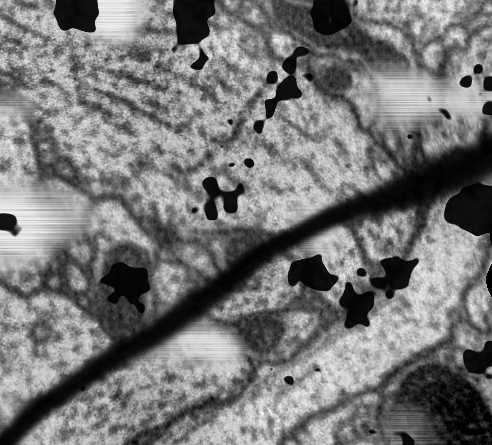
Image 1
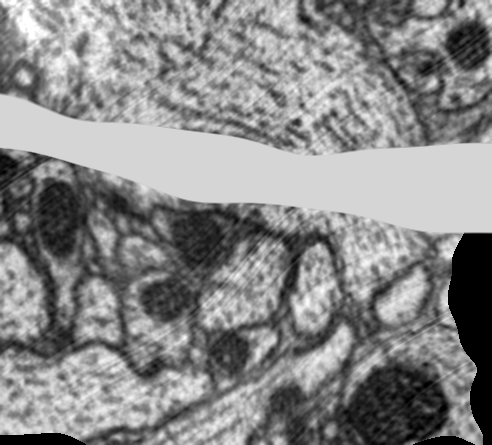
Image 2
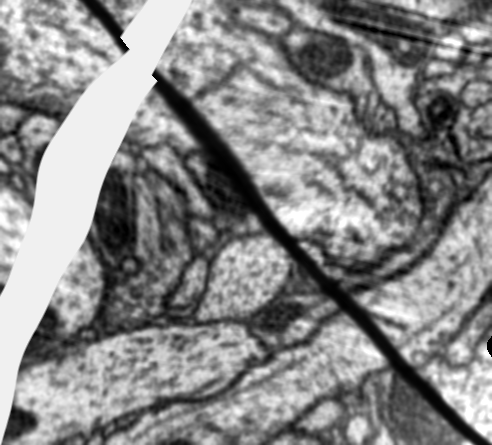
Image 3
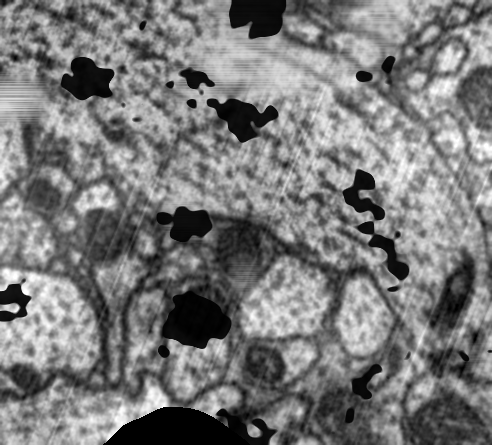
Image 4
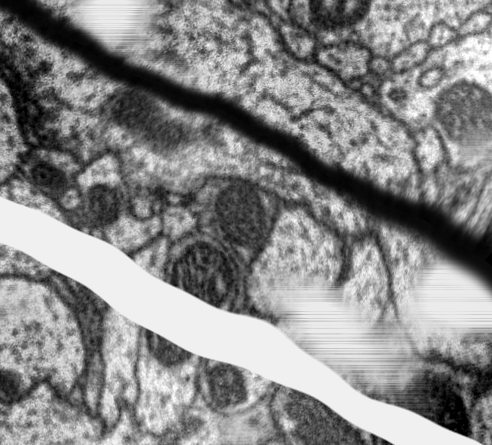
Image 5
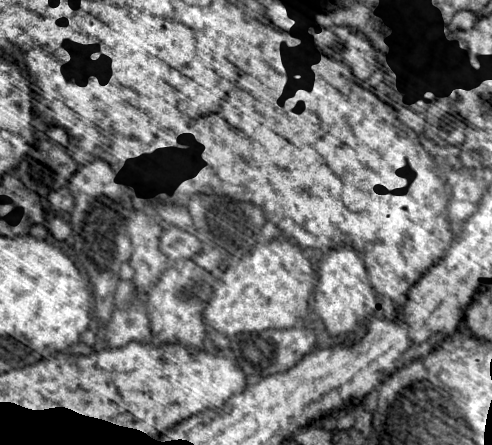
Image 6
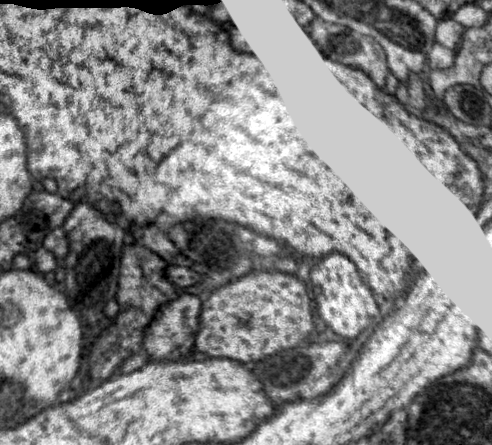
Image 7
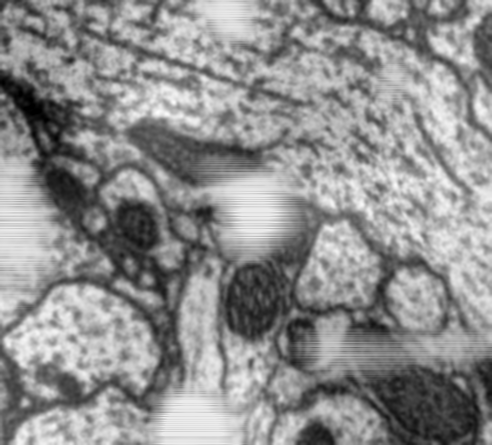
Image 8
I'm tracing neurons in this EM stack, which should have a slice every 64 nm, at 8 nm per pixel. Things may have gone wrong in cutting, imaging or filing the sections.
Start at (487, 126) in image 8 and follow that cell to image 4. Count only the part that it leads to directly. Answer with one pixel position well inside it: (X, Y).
(446, 134)

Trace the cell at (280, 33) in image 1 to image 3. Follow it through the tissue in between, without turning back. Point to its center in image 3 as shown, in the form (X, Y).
(273, 23)

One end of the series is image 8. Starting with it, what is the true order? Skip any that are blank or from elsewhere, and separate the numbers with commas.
8, 5, 4, 2, 6, 1, 7, 3

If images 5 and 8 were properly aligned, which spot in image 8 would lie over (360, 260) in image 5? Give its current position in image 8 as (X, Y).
(401, 266)

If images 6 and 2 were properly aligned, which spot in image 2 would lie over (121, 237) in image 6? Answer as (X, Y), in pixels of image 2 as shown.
(81, 234)

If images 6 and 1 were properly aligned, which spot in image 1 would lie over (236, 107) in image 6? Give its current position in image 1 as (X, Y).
(248, 139)

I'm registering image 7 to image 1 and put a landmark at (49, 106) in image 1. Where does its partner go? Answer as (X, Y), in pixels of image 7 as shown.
(39, 113)

